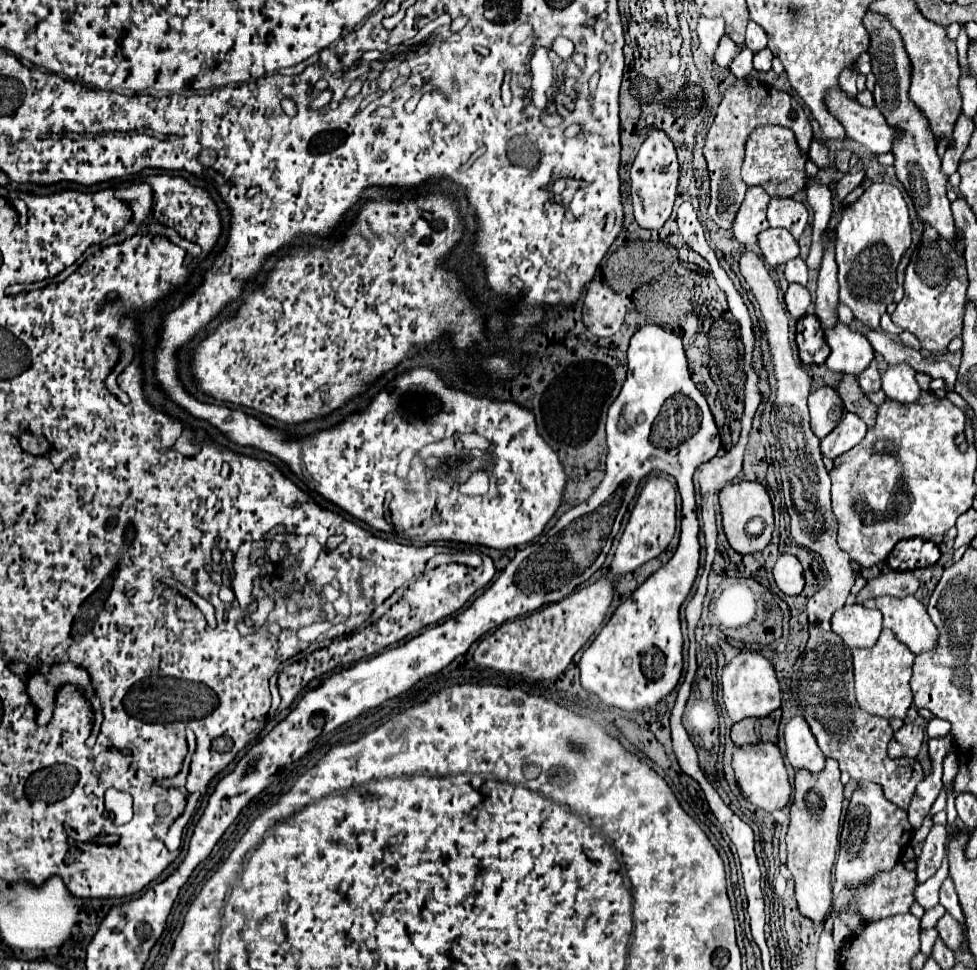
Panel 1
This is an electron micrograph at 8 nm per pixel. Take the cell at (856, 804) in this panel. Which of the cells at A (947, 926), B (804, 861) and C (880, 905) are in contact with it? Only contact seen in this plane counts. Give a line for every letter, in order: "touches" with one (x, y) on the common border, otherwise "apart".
A: apart
B: touches (838, 845)
C: touches (872, 880)

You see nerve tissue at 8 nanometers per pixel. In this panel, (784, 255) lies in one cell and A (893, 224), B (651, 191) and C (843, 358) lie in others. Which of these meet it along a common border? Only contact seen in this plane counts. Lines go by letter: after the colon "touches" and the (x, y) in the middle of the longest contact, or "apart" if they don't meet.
A: apart
B: apart
C: apart

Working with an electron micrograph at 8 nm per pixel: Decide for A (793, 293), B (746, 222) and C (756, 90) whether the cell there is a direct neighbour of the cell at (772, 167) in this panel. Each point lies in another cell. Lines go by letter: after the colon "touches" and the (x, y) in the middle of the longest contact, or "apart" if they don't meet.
A: apart
B: touches (761, 188)
C: touches (758, 128)

